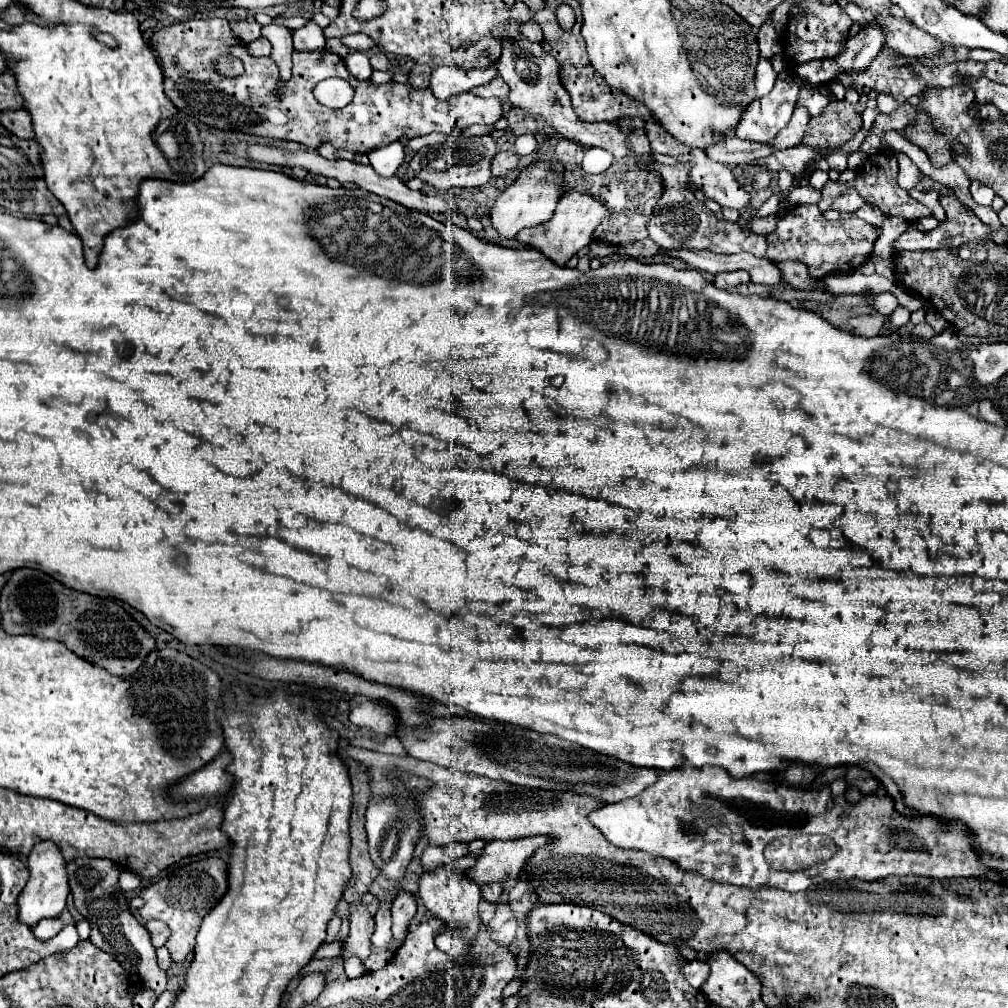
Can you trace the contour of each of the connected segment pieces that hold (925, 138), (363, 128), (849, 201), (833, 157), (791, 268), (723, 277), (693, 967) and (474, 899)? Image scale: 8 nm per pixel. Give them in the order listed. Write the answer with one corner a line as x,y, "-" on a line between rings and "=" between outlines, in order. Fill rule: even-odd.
915,115
915,127
911,127
911,131
907,131
905,137
913,145
921,147
929,155
929,159
935,167
943,167
943,165
951,163
951,155
947,155
947,143
943,143
943,139
939,135
935,135
935,131
931,131
931,123
927,123
927,115
-
931,145
935,145
935,149
931,149
-
937,151
943,151
941,163
931,155
=
189,19
183,23
169,25
167,29
153,31
149,45
157,51
163,73
165,73
165,95
179,109
185,111
195,121
201,121
215,129
231,129
247,135
283,139
303,143
309,149
319,149
321,143
331,143
337,149
347,149
353,153
371,153
385,147
399,137
421,137
433,131
451,133
455,127
467,129
475,123
493,125
503,115
501,99
475,97
473,93
461,93
453,99
441,101
427,89
409,89
403,83
383,83
377,85
371,79
355,79
343,59
331,51
299,53
293,51
293,75
289,81
281,83
279,67
271,57
251,57
247,45
237,39
231,31
227,19
-
231,51
243,59
245,73
239,77
221,77
213,69
213,61
219,53
-
327,77
341,77
355,89
353,103
345,109
331,109
321,105
313,89
317,81
-
427,121
433,129
427,129
=
849,187
845,193
841,193
839,197
833,199
831,209
841,211
841,213
853,213
857,209
861,209
865,205
863,197
859,195
859,191
855,191
855,187
=
837,151
837,153
831,153
829,157
825,157
827,163
831,165
831,169
835,171
845,171
847,169
847,155
843,155
843,151
=
783,261
775,265
779,267
779,271
783,271
783,281
795,289
819,289
821,287
821,279
811,279
807,267
799,261
=
731,271
731,273
719,273
715,277
715,285
719,289
733,289
733,287
739,287
743,283
749,283
751,277
747,275
747,271
=
695,959
695,961
691,961
691,963
687,963
683,967
683,975
685,975
685,979
689,981
691,987
701,989
701,985
705,983
705,979
709,977
709,965
703,963
703,961
699,961
699,959
=
461,857
445,867
435,869
433,873
423,873
419,881
419,895
423,899
423,905
443,921
445,929
435,935
435,945
445,951
447,955
467,955
471,953
471,943
477,937
481,929
481,921
477,915
477,905
481,901
481,891
477,883
471,883
471,879
465,877
465,871
475,863
473,857

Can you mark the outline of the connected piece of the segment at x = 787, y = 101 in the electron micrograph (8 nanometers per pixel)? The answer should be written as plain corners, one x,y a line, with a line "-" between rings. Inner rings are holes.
781,71
773,91
761,99
755,99
743,113
735,135
757,143
771,143
773,137
787,125
799,95
799,85

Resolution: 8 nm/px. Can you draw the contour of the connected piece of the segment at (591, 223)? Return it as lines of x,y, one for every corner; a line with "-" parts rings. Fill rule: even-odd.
567,191
559,203
557,209
553,213
553,217
547,223
541,223
539,227
533,229
523,229
517,233
517,241
539,249
541,253
545,253
551,261
555,261
557,265
567,263
567,259
571,255
575,255
579,249
587,247
593,239
593,231
595,227
609,217
609,209
591,193
583,193
583,191

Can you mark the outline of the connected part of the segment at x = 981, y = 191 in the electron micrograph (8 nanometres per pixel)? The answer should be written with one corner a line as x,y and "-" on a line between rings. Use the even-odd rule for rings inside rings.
971,181
971,197
973,197
973,201
979,203
979,205
991,205
995,193
991,191
991,187
985,187
985,183
981,185
981,183

